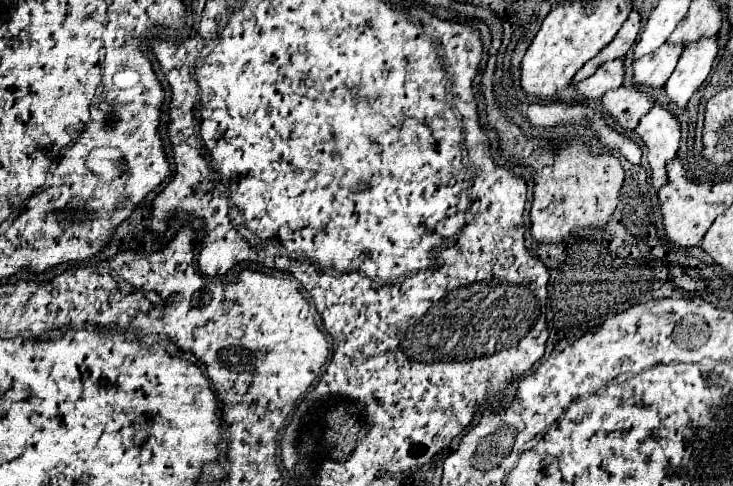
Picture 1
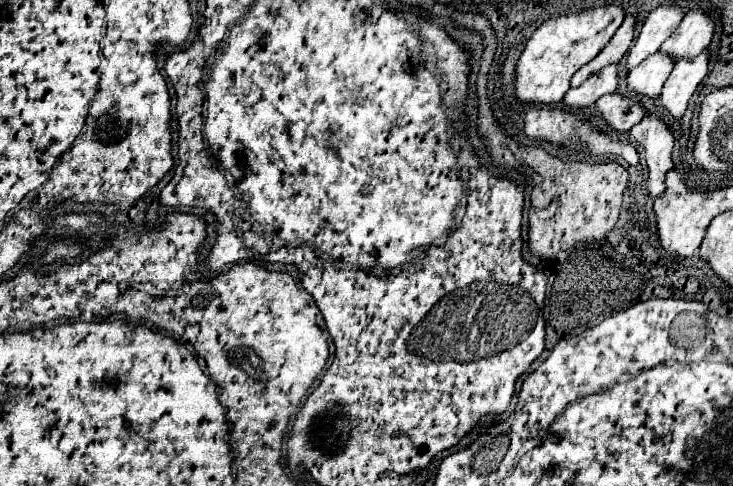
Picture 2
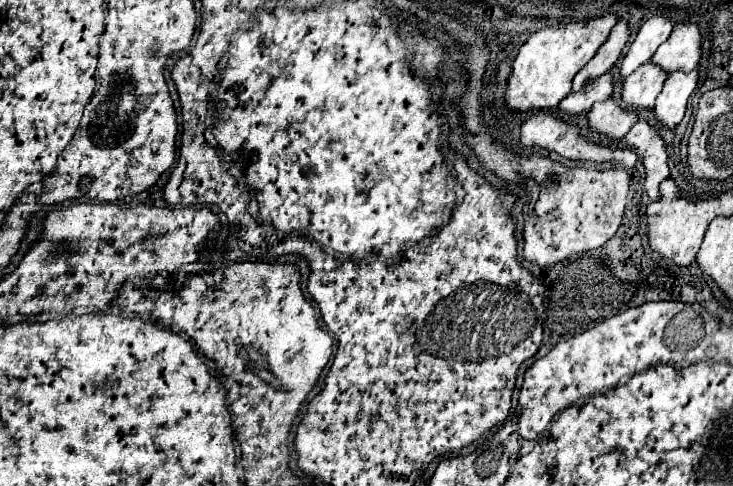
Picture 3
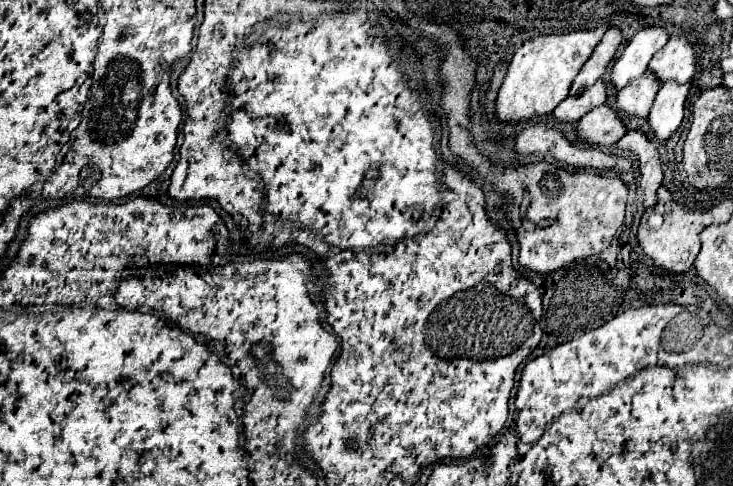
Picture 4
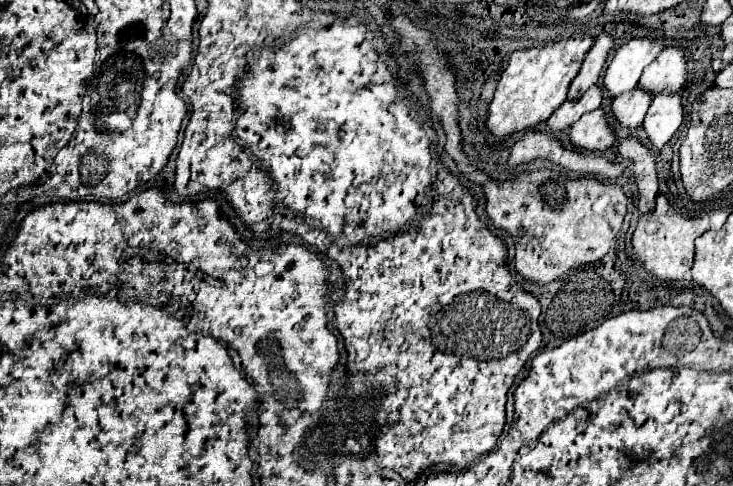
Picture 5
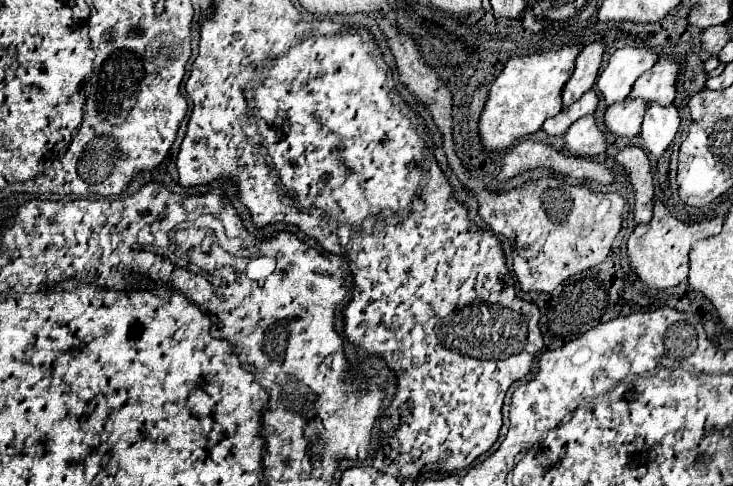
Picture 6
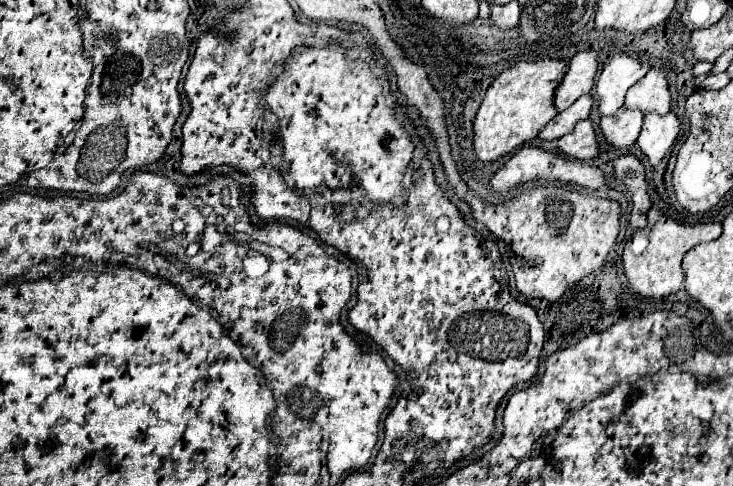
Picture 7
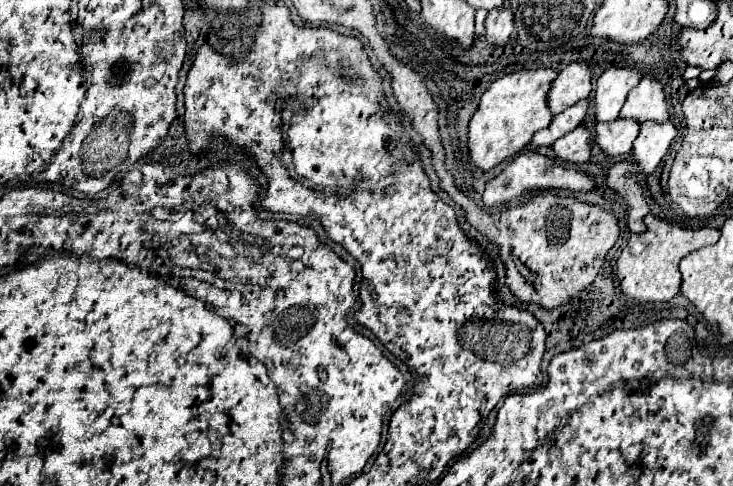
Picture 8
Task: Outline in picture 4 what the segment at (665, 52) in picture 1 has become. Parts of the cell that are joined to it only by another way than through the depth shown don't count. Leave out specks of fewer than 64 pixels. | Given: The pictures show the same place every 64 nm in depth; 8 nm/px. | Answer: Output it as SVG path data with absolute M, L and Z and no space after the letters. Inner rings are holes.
M646 72L644 76L632 80L630 86L618 92L616 106L630 118L646 118L658 90L660 84L656 84L656 78Z

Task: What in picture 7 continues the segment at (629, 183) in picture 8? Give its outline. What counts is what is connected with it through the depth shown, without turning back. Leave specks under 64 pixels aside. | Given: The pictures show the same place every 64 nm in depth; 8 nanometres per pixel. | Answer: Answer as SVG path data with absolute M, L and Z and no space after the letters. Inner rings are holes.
M622 156L614 160L614 178L630 192L632 212L630 212L630 228L640 230L646 228L646 212L650 210L648 184L644 178L644 166L634 156Z

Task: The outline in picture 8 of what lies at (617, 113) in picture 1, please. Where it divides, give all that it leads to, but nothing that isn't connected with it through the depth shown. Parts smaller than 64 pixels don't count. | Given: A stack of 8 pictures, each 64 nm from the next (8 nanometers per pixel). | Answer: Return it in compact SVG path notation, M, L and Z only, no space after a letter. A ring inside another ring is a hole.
M578 126L574 132L568 132L566 136L558 138L552 144L554 156L566 164L584 164L590 158L590 144L588 144L588 132Z

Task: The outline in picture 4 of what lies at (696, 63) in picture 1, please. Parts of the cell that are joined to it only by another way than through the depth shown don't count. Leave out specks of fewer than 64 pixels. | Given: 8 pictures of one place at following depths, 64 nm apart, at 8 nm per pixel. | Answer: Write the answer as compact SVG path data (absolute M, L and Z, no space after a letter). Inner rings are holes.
M668 82L668 84L662 84L662 88L658 90L652 110L648 114L650 132L656 140L664 142L678 130L684 118L684 100L688 96L690 86L692 86L690 82L686 84Z

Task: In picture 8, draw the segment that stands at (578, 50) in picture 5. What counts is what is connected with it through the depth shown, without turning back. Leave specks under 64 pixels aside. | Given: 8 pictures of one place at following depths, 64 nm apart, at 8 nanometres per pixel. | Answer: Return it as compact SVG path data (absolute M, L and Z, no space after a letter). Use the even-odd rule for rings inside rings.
M538 68L506 74L484 92L476 114L468 124L468 152L470 162L482 170L492 172L502 160L522 152L534 132L546 128L552 122L552 112L546 104L546 92L550 82L556 78L556 70Z

